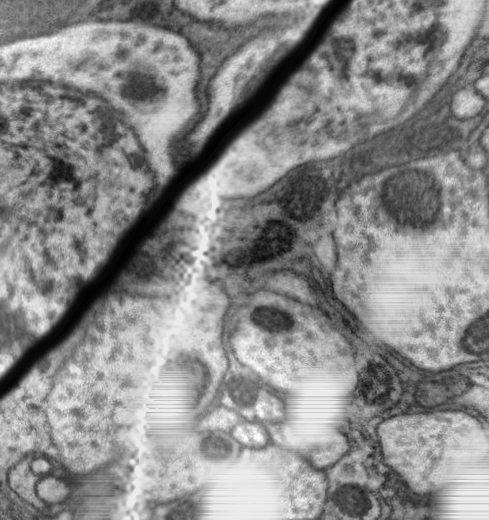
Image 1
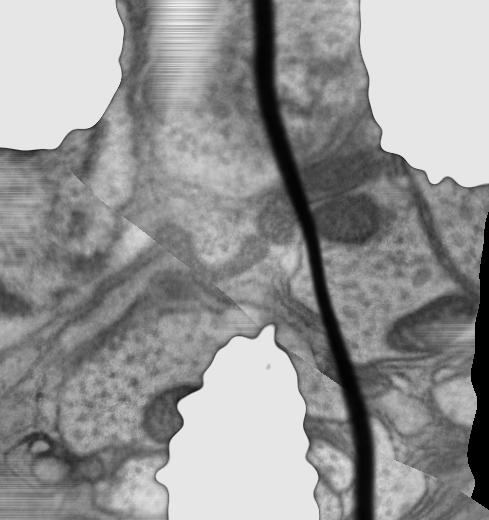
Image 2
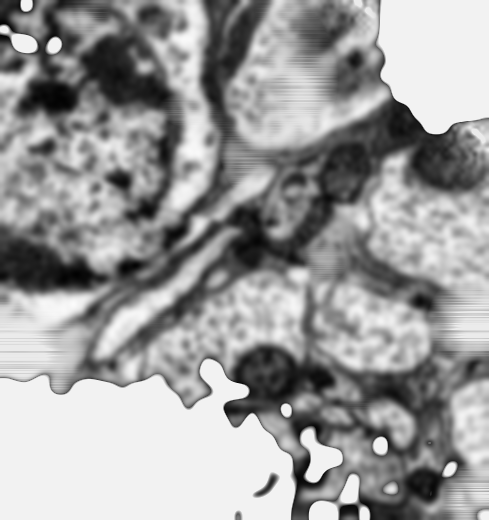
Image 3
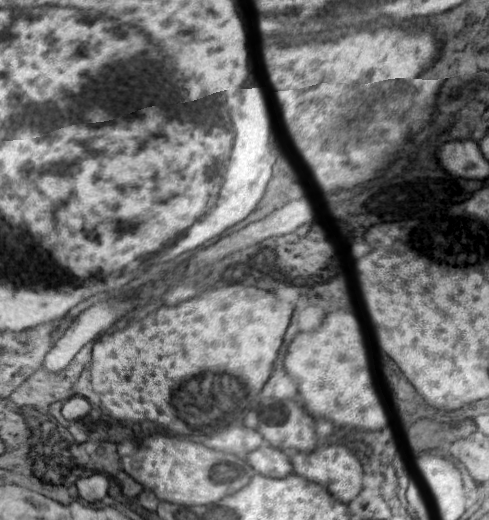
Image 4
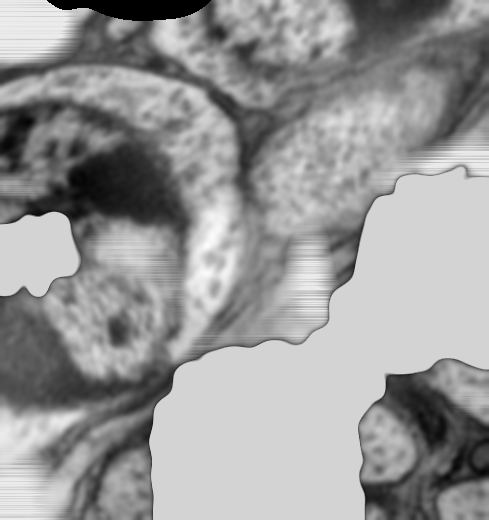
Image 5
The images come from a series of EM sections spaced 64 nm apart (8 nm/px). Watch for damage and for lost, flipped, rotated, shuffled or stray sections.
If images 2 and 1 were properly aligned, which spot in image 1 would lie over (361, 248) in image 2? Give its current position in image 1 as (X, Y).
(427, 237)

